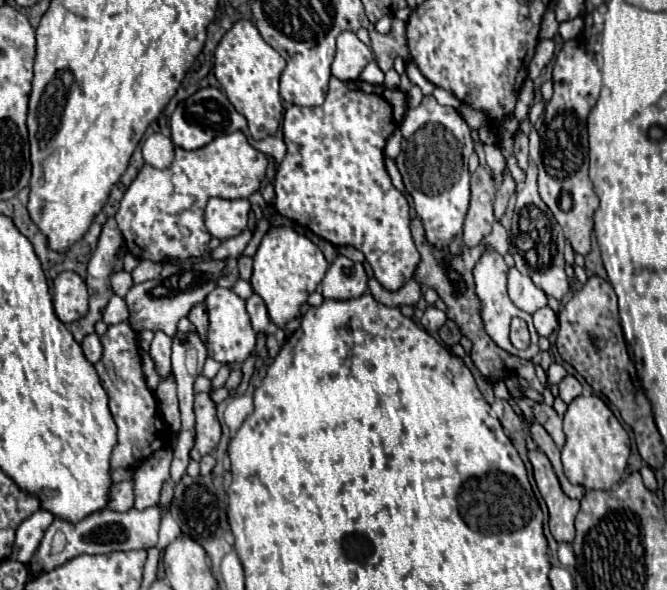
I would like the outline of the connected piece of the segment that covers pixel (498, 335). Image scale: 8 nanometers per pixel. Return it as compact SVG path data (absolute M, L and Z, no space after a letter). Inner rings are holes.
M486 248L486 252L480 256L478 264L474 266L476 296L478 296L480 302L482 302L484 326L486 326L486 330L488 330L488 336L490 336L500 348L504 348L506 352L510 352L510 354L514 354L514 356L520 356L520 358L530 360L530 358L534 358L534 356L540 352L540 348L538 348L538 334L536 334L534 326L532 326L532 316L526 314L526 312L522 312L520 308L516 308L516 306L512 304L512 300L508 298L508 292L506 292L506 278L508 278L508 266L506 266L504 258L502 258L494 248ZM512 316L520 316L520 318L524 318L524 320L528 322L532 342L530 342L530 346L528 346L526 350L516 350L516 348L510 344L508 332L510 332L510 318L512 318Z

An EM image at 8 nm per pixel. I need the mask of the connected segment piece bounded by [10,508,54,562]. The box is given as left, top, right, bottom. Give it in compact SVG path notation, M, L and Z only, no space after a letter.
M40 508L28 520L24 520L16 530L16 542L14 542L10 560L30 562L30 558L38 550L40 538L44 536L44 532L48 530L48 526L52 522L54 522L54 514L50 510L44 510L44 508Z

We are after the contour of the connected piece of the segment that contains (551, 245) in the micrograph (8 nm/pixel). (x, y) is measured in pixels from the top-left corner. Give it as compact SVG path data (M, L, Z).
M533 128L528 138L529 165L526 170L526 184L516 194L516 208L510 230L510 254L516 260L516 268L522 274L526 274L540 290L544 290L546 296L554 296L556 300L562 300L562 296L570 290L568 276L564 272L564 234L538 192L538 163L542 161L540 136Z

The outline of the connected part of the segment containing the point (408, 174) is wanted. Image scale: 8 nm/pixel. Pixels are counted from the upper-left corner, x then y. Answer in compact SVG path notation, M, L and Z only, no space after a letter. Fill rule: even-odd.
M424 96L418 108L410 108L406 112L400 132L402 152L396 158L396 166L402 174L404 186L414 200L418 216L424 222L428 242L448 248L454 236L462 232L462 222L468 212L468 158L474 152L470 130L452 106L442 106L436 102L436 98Z

